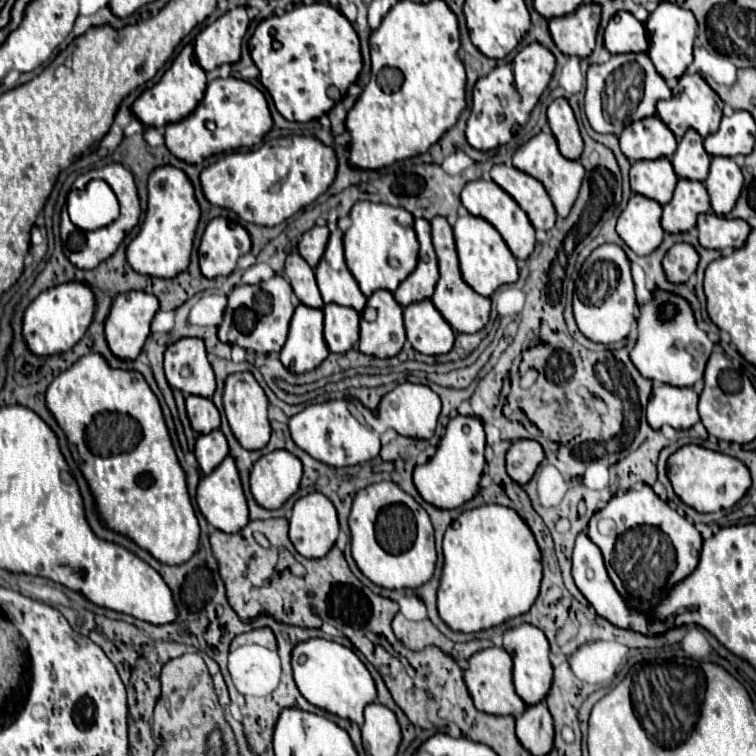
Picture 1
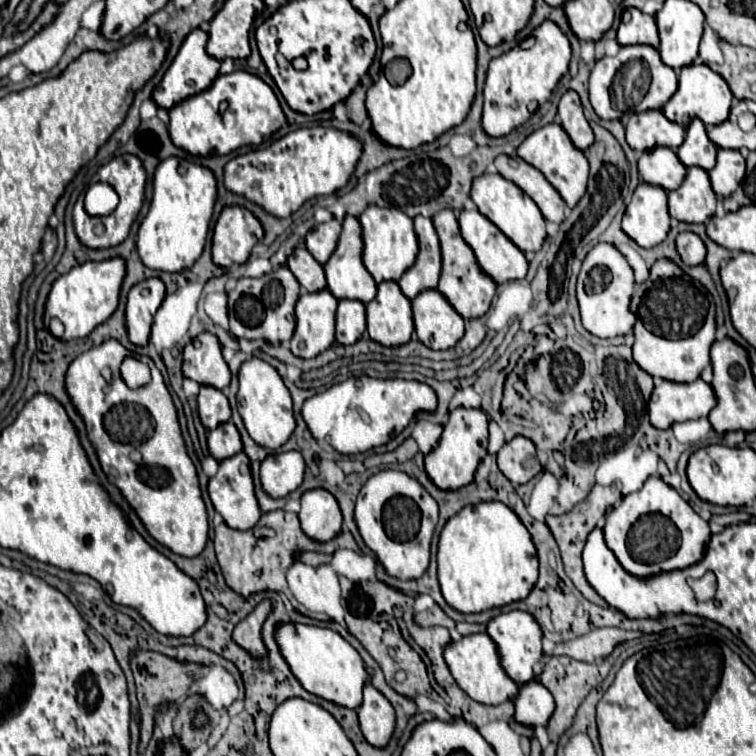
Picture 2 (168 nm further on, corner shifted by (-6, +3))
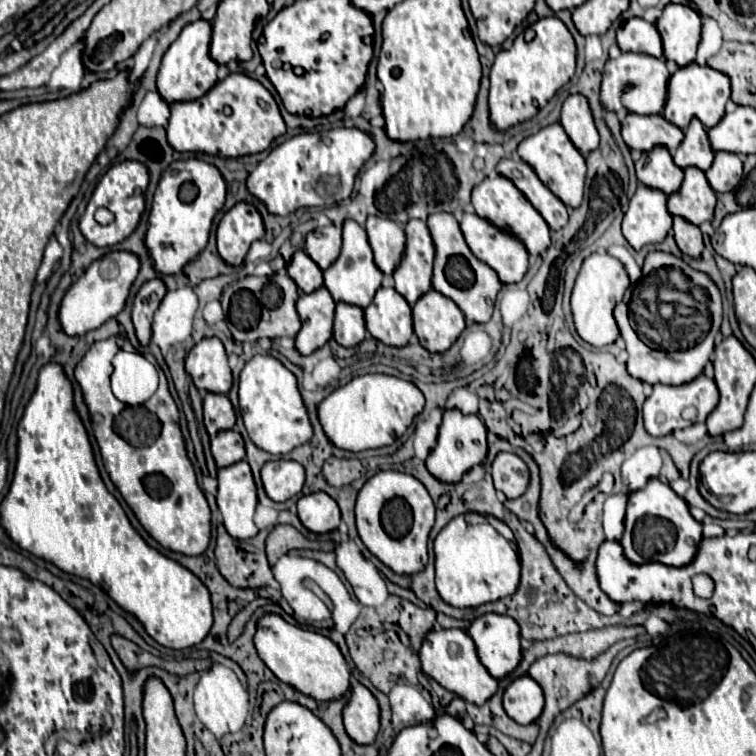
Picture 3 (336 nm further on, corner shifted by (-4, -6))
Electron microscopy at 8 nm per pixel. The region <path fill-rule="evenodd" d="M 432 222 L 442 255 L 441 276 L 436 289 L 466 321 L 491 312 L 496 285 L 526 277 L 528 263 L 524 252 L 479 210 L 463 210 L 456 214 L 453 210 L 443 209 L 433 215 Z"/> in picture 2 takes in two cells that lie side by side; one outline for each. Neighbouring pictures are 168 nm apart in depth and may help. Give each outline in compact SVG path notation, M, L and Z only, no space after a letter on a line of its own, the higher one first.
M443 209L432 217L432 222L439 237L442 257L442 269L439 279L438 292L441 292L449 304L466 321L482 318L486 313L491 312L495 298L495 282L487 274L481 271L477 265L477 259L473 249L467 245L461 236L458 217L453 210Z
M463 210L457 214L457 217L463 240L473 249L481 271L487 274L495 285L526 277L528 263L524 252L521 252L489 218L483 216L479 210L471 210L471 212Z

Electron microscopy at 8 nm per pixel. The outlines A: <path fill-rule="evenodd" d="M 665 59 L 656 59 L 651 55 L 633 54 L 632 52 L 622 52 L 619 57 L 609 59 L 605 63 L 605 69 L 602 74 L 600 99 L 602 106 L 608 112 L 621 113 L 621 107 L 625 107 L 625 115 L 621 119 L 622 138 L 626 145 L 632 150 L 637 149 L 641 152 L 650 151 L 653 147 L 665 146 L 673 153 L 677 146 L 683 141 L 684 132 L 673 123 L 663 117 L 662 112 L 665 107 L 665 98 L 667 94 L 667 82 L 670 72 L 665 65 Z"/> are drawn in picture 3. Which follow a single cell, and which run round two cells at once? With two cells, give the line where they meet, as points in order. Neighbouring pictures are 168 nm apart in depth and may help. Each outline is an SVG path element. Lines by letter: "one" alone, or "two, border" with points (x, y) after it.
A: two, border (625, 113), (629, 111), (638, 114), (661, 114)

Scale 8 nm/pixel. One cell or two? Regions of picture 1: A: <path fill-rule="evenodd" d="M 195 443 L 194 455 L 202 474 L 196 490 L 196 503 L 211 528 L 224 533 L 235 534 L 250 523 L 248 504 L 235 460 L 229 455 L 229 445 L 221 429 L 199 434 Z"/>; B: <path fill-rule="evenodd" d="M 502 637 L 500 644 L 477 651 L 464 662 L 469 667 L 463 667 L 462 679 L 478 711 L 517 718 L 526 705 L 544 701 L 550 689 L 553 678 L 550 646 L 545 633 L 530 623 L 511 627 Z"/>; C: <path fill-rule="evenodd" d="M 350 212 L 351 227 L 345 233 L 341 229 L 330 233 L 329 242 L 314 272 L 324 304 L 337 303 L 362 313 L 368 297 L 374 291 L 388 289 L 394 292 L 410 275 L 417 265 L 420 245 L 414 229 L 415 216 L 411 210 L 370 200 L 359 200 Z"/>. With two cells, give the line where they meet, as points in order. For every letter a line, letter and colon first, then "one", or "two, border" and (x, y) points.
A: two, border (229, 455), (207, 474), (202, 475)
B: two, border (500, 644), (512, 661), (510, 675), (513, 688), (526, 704)
C: two, border (344, 233), (342, 236), (344, 260), (360, 290), (367, 298)

